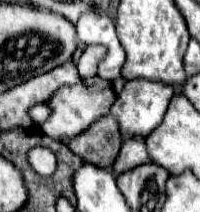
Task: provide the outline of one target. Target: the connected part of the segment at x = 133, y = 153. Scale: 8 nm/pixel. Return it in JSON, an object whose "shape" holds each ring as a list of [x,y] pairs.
{"shape":[[[125,138],[123,148],[117,156],[117,162],[113,164],[113,174],[119,176],[147,160],[149,160],[149,154],[145,150],[145,138]]]}

